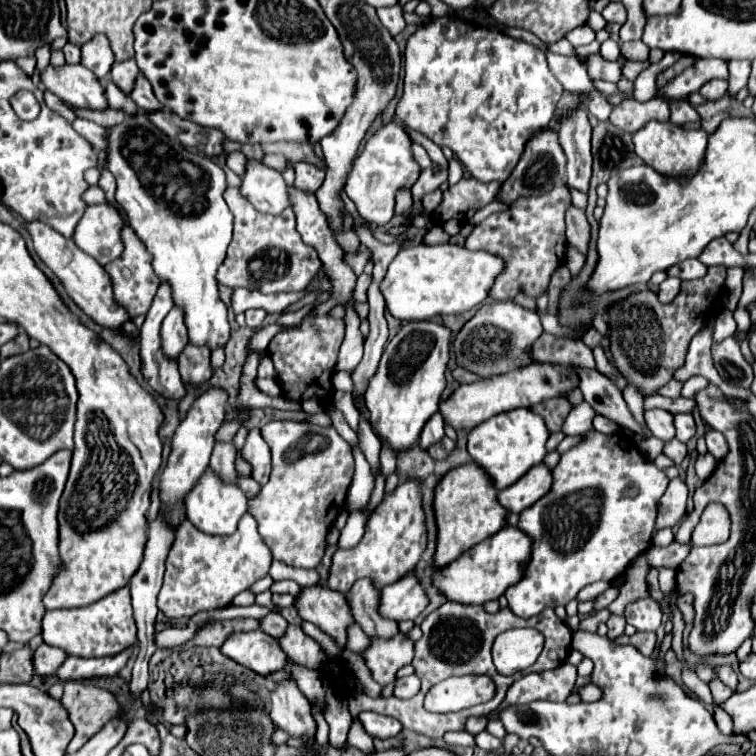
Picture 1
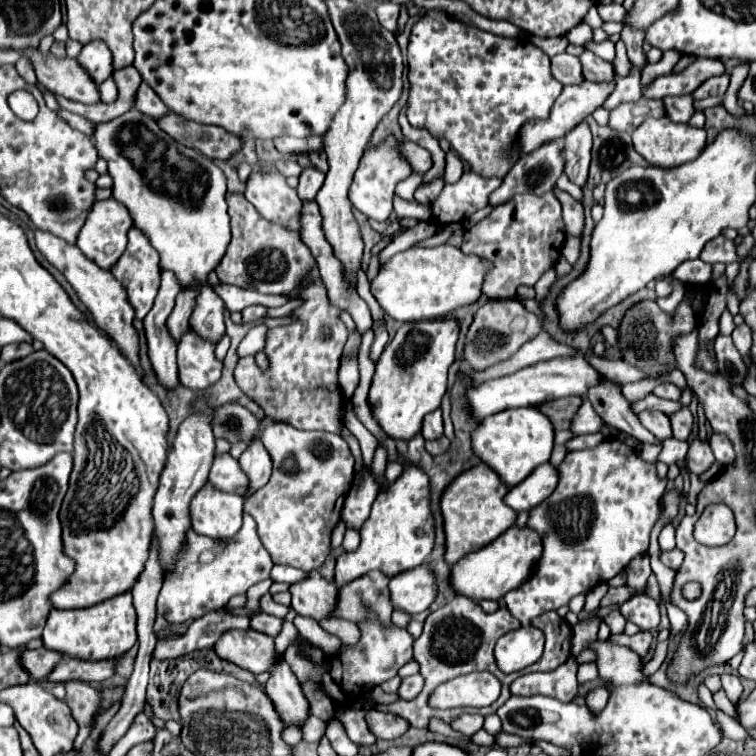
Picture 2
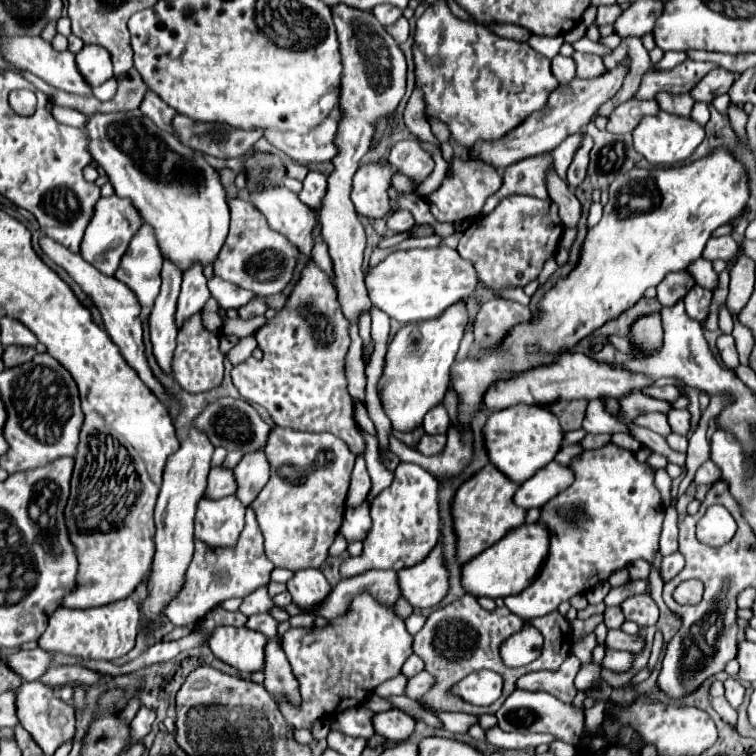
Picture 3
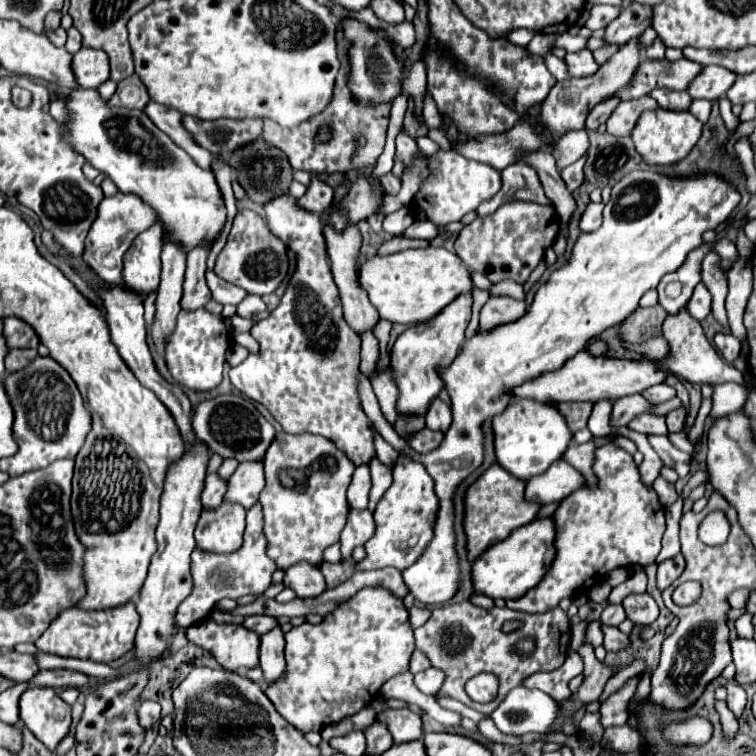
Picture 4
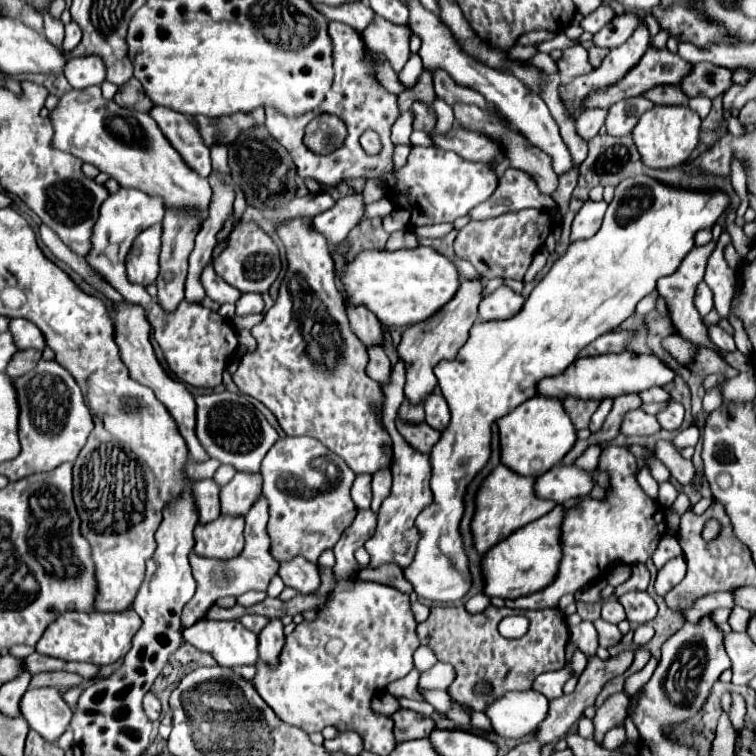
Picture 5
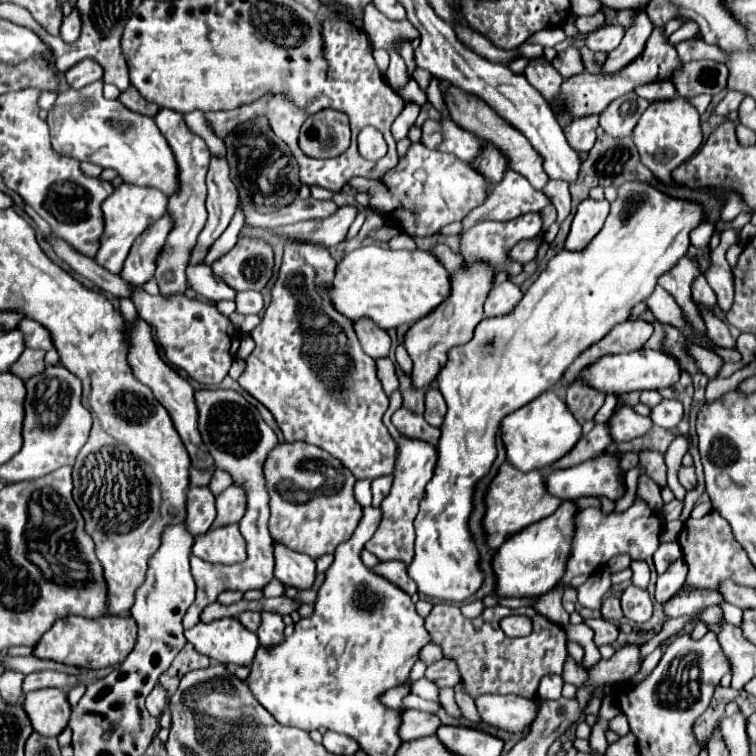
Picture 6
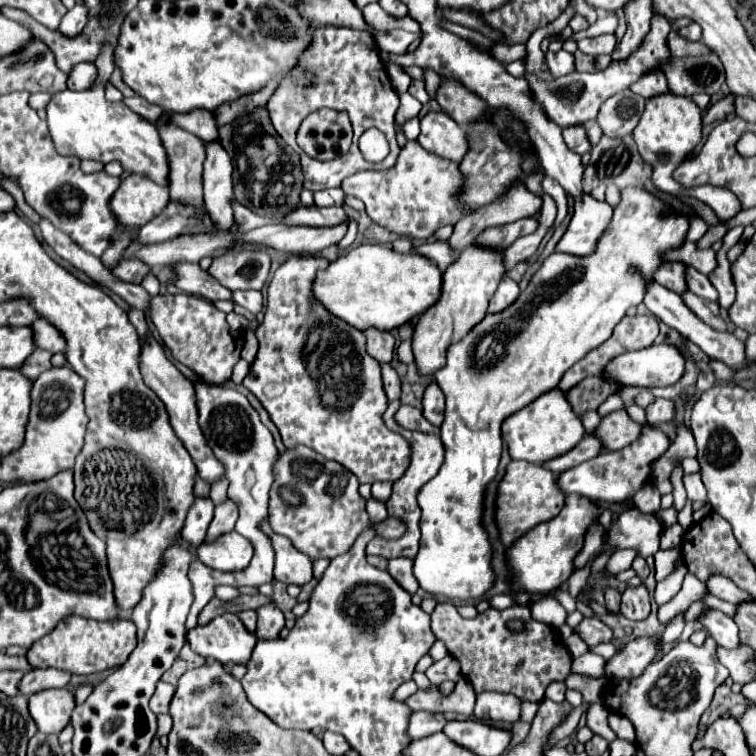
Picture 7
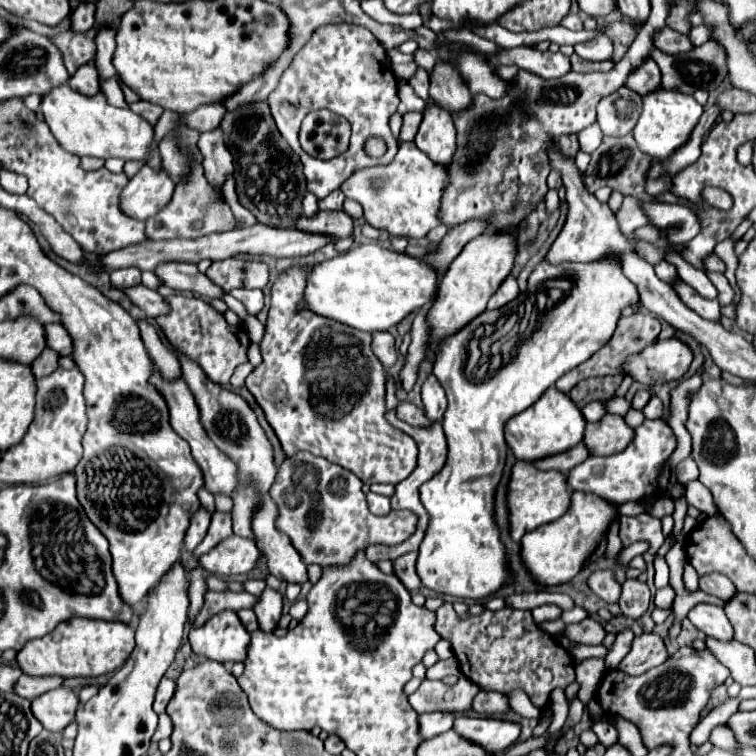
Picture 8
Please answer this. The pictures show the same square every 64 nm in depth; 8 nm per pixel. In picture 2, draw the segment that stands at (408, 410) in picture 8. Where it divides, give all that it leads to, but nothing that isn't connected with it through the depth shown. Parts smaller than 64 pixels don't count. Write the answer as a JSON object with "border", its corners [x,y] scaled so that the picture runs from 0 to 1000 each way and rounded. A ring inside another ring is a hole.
{"border":[[[585,577],[585,579],[574,582],[574,585],[563,585],[563,595],[566,595],[571,603],[582,603],[582,601],[593,598],[593,593],[595,593],[595,582],[593,582],[590,577]]]}

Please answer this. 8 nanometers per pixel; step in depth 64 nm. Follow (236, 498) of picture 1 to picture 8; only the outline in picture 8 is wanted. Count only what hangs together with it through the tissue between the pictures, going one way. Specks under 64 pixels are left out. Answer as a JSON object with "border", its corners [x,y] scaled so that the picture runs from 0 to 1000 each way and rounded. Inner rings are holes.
{"border":[[[307,706],[304,712],[294,714],[278,730],[265,735],[265,749],[275,757],[288,759],[323,759],[336,751],[341,741],[341,725],[333,714]]]}

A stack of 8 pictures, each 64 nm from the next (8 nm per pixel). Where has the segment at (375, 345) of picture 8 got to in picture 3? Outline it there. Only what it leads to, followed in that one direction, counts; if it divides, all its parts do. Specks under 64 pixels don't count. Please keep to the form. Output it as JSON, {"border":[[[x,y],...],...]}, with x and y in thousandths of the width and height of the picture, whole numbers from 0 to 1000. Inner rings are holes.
{"border":[[[458,5],[439,8],[442,34],[447,40],[450,71],[452,71],[452,127],[450,127],[450,161],[442,183],[447,204],[439,209],[442,228],[434,233],[434,249],[423,270],[426,315],[434,323],[437,341],[444,360],[444,384],[452,402],[452,413],[460,423],[471,426],[476,413],[489,410],[489,394],[481,378],[479,336],[484,325],[484,310],[463,265],[466,233],[476,220],[476,209],[487,201],[489,185],[505,156],[524,146],[537,119],[537,77],[526,63],[526,56],[511,42],[489,13],[474,13]]]}

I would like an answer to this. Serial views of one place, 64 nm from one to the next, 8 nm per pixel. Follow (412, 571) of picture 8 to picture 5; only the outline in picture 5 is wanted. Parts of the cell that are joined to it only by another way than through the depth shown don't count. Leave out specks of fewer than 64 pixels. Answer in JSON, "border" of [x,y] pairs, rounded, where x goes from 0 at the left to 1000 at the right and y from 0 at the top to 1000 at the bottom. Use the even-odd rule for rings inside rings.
{"border":[[[503,749],[503,751],[479,751],[474,757],[476,770],[500,770],[511,775],[521,775],[532,786],[542,786],[545,775],[537,770],[532,754],[526,749]]]}

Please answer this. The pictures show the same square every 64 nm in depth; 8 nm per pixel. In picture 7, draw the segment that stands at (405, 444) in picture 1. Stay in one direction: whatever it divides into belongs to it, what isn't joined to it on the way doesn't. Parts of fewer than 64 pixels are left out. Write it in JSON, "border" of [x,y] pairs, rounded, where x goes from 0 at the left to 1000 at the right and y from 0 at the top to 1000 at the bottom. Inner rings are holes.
{"border":[[[619,325],[611,331],[606,344],[587,360],[585,394],[574,407],[563,410],[550,426],[545,439],[545,466],[556,497],[571,497],[590,481],[593,458],[608,452],[640,418],[643,405],[653,384],[667,365],[664,336],[648,336],[648,331],[632,331],[632,325]]]}

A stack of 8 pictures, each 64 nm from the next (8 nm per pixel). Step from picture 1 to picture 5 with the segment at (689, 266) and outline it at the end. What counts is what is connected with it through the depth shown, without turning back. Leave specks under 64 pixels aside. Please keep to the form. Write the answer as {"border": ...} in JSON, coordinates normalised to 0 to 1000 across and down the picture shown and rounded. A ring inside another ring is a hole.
{"border":[[[958,307],[950,317],[947,331],[939,336],[934,349],[931,373],[944,386],[944,407],[952,415],[952,421],[960,421],[966,413],[966,397],[968,397],[968,378],[971,378],[971,357],[963,354],[958,344],[958,325],[966,320],[966,312]]]}

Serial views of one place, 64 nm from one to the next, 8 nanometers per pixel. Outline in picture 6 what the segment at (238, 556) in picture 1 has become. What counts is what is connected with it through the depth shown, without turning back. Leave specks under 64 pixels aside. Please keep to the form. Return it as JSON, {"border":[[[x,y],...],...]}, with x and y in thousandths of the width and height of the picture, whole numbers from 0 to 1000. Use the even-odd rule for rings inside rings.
{"border":[[[265,516],[259,519],[259,537],[262,537],[262,569],[265,577],[278,595],[286,616],[302,622],[312,640],[320,640],[328,651],[328,672],[323,685],[317,688],[317,704],[325,714],[325,741],[304,749],[280,746],[265,738],[251,735],[254,762],[259,767],[259,794],[243,812],[243,831],[259,828],[265,823],[267,807],[286,796],[288,786],[299,780],[325,783],[333,778],[347,780],[362,765],[362,717],[354,704],[354,653],[352,653],[352,635],[347,627],[347,611],[357,601],[357,595],[368,587],[362,569],[349,558],[339,537],[333,537],[320,521],[310,516]]]}

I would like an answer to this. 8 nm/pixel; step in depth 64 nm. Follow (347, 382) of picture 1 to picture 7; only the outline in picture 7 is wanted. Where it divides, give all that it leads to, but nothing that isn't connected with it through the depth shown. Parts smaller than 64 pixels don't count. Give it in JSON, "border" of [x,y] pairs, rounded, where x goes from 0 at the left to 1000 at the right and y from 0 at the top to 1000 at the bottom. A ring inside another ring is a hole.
{"border":[[[831,246],[831,249],[823,251],[823,265],[820,265],[820,270],[812,275],[812,286],[810,286],[810,291],[807,291],[802,307],[799,307],[796,315],[791,317],[791,325],[788,325],[788,331],[786,331],[783,336],[778,336],[775,341],[765,341],[765,339],[754,339],[754,336],[746,336],[746,333],[733,333],[730,339],[725,339],[725,341],[720,344],[717,354],[704,365],[698,381],[685,392],[685,397],[683,397],[675,407],[669,407],[664,415],[643,415],[643,421],[640,421],[638,426],[632,426],[632,431],[627,431],[627,437],[622,437],[622,442],[619,442],[611,452],[595,458],[595,463],[590,466],[590,484],[574,495],[574,503],[579,505],[582,516],[585,516],[587,524],[590,524],[590,545],[587,545],[587,558],[585,558],[585,587],[587,587],[587,595],[590,595],[590,601],[587,601],[587,614],[582,616],[579,627],[577,627],[569,638],[563,638],[563,640],[558,643],[558,648],[556,648],[556,653],[553,653],[553,667],[556,667],[556,672],[558,672],[558,685],[556,685],[556,704],[558,704],[558,712],[556,712],[556,728],[553,728],[550,738],[548,738],[548,762],[550,762],[550,767],[553,767],[553,772],[556,772],[558,780],[563,780],[563,783],[571,786],[571,788],[579,788],[579,786],[582,786],[582,788],[590,788],[593,794],[624,794],[624,791],[632,791],[632,788],[638,788],[643,780],[651,778],[651,772],[653,772],[653,757],[651,757],[651,751],[648,751],[651,725],[648,725],[648,720],[646,720],[643,704],[640,704],[638,696],[635,696],[635,683],[638,683],[640,646],[643,646],[643,640],[656,630],[656,619],[659,619],[659,611],[661,611],[661,598],[664,598],[661,563],[664,563],[667,553],[672,553],[675,548],[690,542],[690,540],[698,537],[704,529],[709,529],[714,521],[720,521],[720,519],[735,513],[738,505],[741,505],[741,500],[743,500],[743,495],[746,495],[759,479],[770,476],[786,458],[794,458],[802,447],[807,447],[812,431],[828,418],[828,410],[831,410],[833,405],[844,405],[844,402],[852,397],[852,389],[854,389],[854,384],[857,384],[860,370],[865,368],[865,360],[881,347],[878,333],[894,331],[894,328],[899,328],[899,325],[907,320],[910,302],[913,302],[913,288],[910,288],[907,283],[902,283],[902,280],[886,275],[886,272],[878,270],[870,259],[854,254],[854,251],[844,249],[844,246]],[[712,384],[735,384],[735,386],[730,386],[728,397],[720,397],[720,399],[714,399],[714,402],[706,402],[706,397],[717,397],[717,394],[720,394],[720,392],[714,392]]]}

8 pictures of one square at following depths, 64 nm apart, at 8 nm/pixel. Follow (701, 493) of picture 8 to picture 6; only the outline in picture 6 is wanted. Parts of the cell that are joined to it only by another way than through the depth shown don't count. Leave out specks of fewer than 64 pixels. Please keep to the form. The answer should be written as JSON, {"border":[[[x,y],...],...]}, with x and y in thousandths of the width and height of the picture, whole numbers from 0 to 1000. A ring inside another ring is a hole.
{"border":[[[902,614],[902,619],[897,622],[897,635],[899,635],[899,640],[902,640],[907,648],[913,648],[913,646],[921,640],[918,619],[915,619],[915,616],[905,616],[905,614]]]}

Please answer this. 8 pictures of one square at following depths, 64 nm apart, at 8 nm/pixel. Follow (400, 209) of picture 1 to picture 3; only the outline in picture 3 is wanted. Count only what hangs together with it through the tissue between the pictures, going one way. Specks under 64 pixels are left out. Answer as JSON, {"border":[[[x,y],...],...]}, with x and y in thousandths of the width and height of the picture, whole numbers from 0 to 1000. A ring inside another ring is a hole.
{"border":[[[530,229],[521,231],[519,243],[524,249],[525,254],[530,257],[546,255],[549,250],[548,239]]]}

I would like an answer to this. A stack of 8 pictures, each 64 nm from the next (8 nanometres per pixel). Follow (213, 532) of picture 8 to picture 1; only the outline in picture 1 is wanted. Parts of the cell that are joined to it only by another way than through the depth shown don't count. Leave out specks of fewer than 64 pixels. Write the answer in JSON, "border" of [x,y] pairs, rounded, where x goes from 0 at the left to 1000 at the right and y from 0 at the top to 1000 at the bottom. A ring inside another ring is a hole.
{"border":[[[333,566],[328,571],[325,587],[320,593],[320,603],[333,614],[333,632],[349,643],[357,630],[357,593],[349,585],[344,566]]]}

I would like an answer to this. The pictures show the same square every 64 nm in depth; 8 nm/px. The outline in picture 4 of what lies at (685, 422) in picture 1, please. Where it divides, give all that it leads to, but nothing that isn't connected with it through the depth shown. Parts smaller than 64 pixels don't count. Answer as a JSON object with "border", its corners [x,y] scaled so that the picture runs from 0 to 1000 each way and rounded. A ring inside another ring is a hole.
{"border":[[[897,540],[897,542],[889,542],[881,548],[881,561],[884,561],[886,571],[905,569],[905,558],[907,558],[907,542],[905,540]]]}

